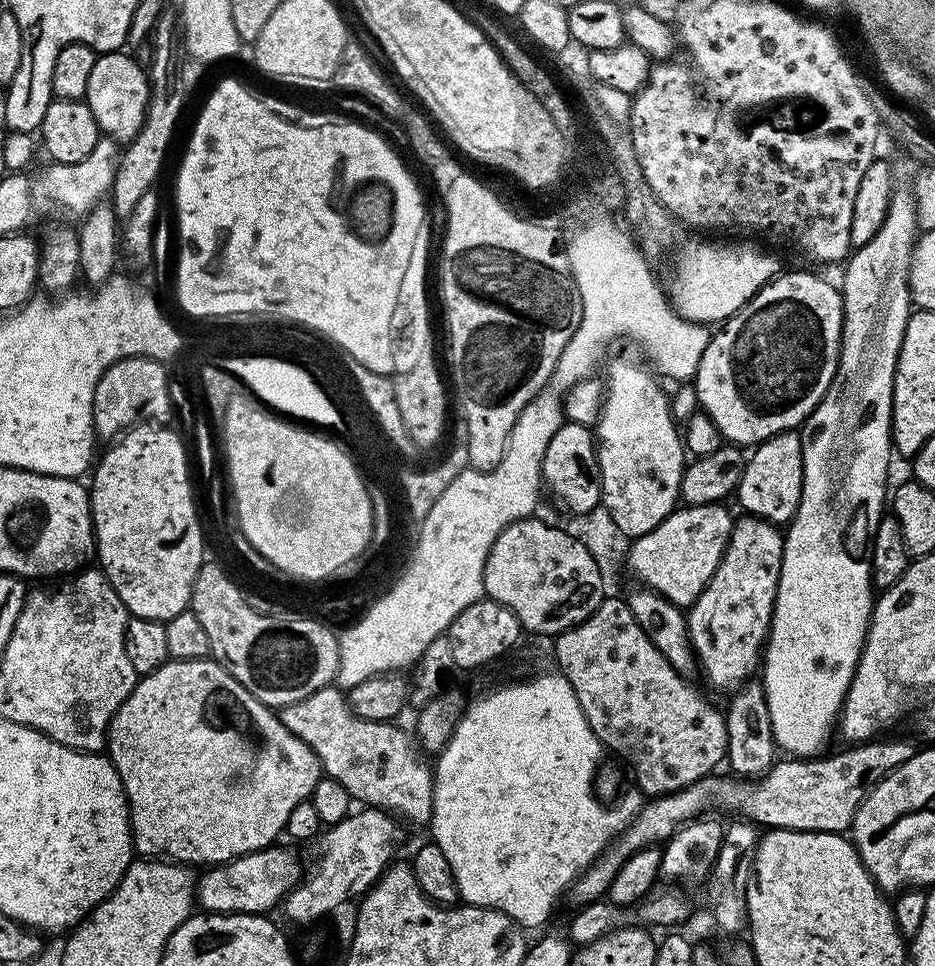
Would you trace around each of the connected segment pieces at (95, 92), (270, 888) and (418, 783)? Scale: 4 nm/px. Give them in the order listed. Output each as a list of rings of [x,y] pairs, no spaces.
[[[117,50],[97,55],[84,100],[107,139],[129,142],[139,134],[147,114],[148,96],[149,73],[127,51]]]
[[[273,846],[239,856],[227,864],[218,864],[199,873],[196,881],[195,903],[205,913],[210,912],[251,912],[271,913],[271,908],[281,903],[284,897],[300,882],[302,864],[288,848]]]
[[[336,686],[318,690],[310,694],[310,698],[302,698],[302,702],[290,702],[290,706],[279,709],[278,715],[282,726],[286,726],[290,734],[302,738],[302,742],[306,742],[306,746],[310,746],[312,753],[320,759],[323,775],[334,782],[342,782],[353,801],[370,808],[381,808],[404,822],[409,820],[412,824],[427,825],[431,821],[434,768],[424,761],[425,753],[418,747],[411,731],[403,732],[396,722],[379,724],[358,718],[348,704],[347,695]]]

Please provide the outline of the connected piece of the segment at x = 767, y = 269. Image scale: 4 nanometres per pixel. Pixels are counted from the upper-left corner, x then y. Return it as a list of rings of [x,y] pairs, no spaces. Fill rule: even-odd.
[[[744,238],[729,239],[732,240],[729,244],[720,240],[713,244],[708,240],[691,240],[678,248],[680,257],[672,274],[672,292],[670,288],[670,303],[675,315],[685,316],[685,321],[712,326],[727,320],[781,271],[779,262],[770,253],[763,252],[756,245],[759,243]]]

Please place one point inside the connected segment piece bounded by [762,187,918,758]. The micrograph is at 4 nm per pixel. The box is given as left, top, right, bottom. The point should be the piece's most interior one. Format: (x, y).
(823, 603)

